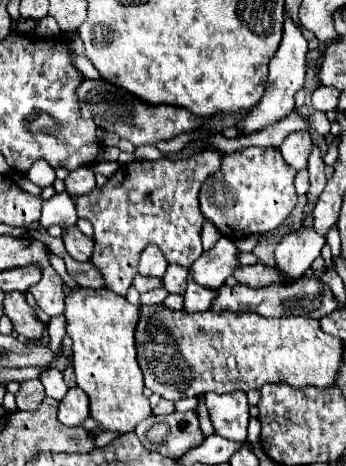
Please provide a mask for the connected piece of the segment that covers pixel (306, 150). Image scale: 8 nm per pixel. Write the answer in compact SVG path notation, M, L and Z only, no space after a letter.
M297 130L297 132L291 132L283 144L279 146L283 158L295 168L295 170L303 170L307 168L307 158L311 154L311 146L313 146L313 140L311 140L311 134L307 130Z

